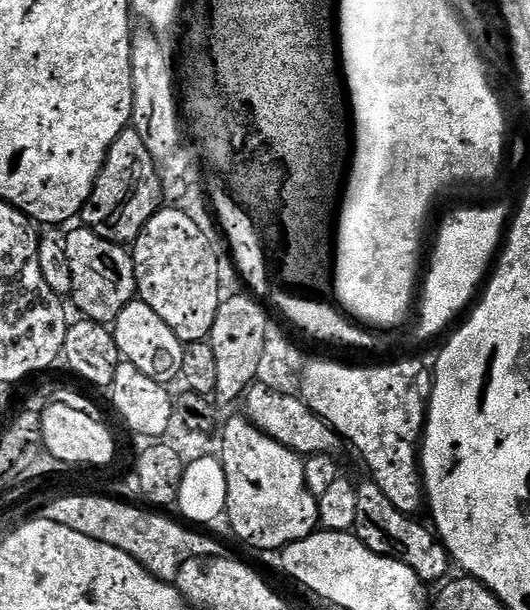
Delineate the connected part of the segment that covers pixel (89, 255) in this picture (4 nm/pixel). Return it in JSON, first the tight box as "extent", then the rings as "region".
{"extent":[64,227,138,323],"region":[[[77,227],[64,238],[72,273],[71,294],[74,305],[88,321],[113,323],[138,292],[133,256],[123,246],[112,243],[90,229]]]}

